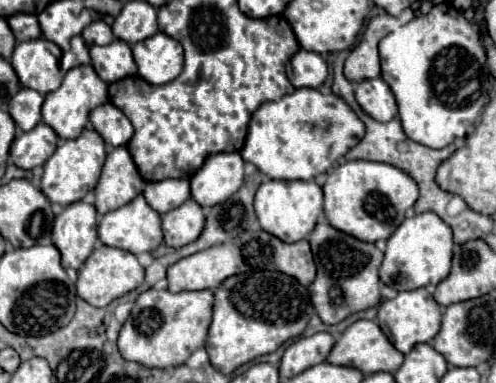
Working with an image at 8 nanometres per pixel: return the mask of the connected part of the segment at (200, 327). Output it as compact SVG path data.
M149 289L141 293L129 319L119 333L119 353L127 361L141 363L145 367L177 367L183 365L191 353L205 345L207 329L211 323L213 293L211 291L157 291Z

